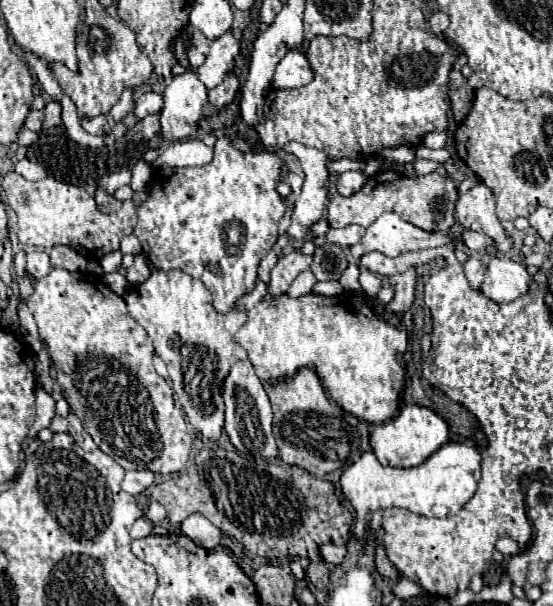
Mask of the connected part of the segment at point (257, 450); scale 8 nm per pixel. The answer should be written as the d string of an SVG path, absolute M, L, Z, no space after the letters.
M237 361L223 385L223 399L225 399L225 433L229 435L231 443L241 453L251 453L253 457L273 459L277 457L277 445L271 433L271 403L263 389L261 379L255 375L251 361Z

